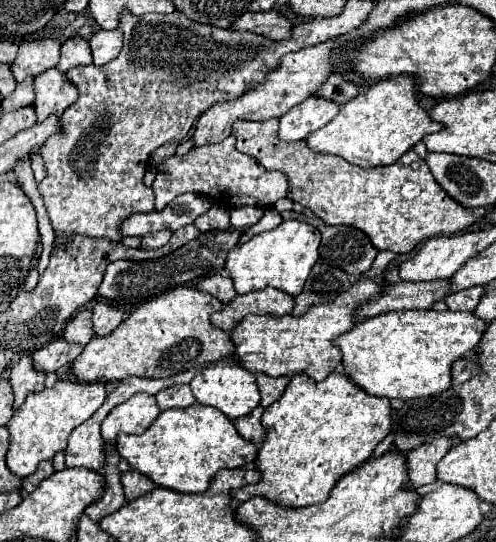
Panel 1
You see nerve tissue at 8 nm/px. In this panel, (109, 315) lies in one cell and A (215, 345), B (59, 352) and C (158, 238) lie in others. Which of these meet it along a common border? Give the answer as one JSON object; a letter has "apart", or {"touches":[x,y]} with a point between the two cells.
{"A":{"touches":[111,331]},"B":"apart","C":"apart"}

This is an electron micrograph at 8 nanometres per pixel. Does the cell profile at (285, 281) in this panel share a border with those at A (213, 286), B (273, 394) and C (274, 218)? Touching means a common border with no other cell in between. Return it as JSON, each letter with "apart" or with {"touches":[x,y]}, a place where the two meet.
{"A":{"touches":[232,282]},"B":"apart","C":{"touches":[260,233]}}

